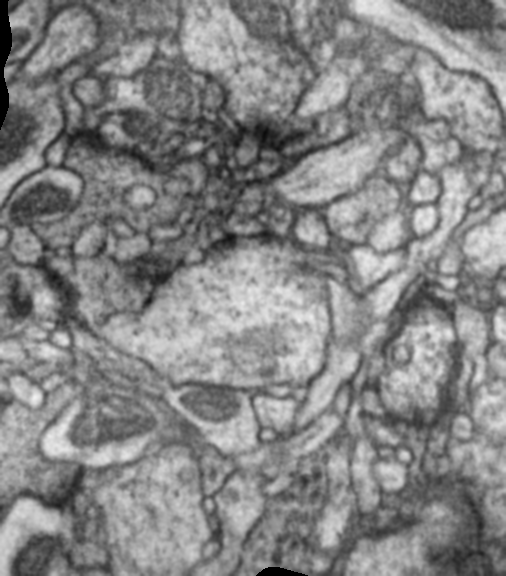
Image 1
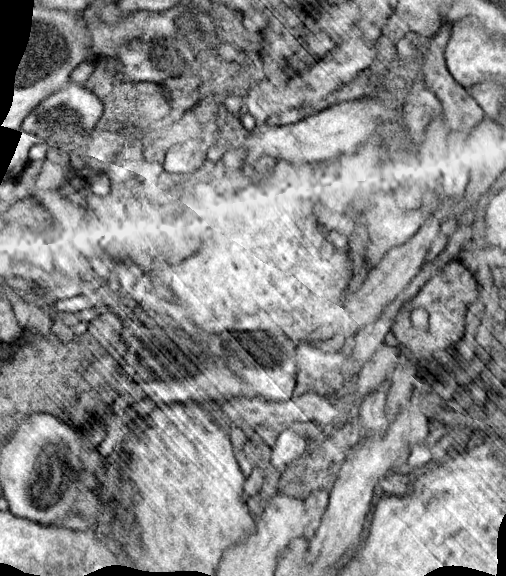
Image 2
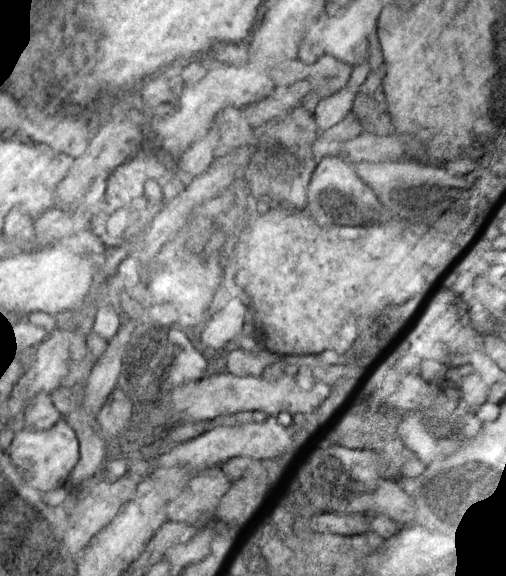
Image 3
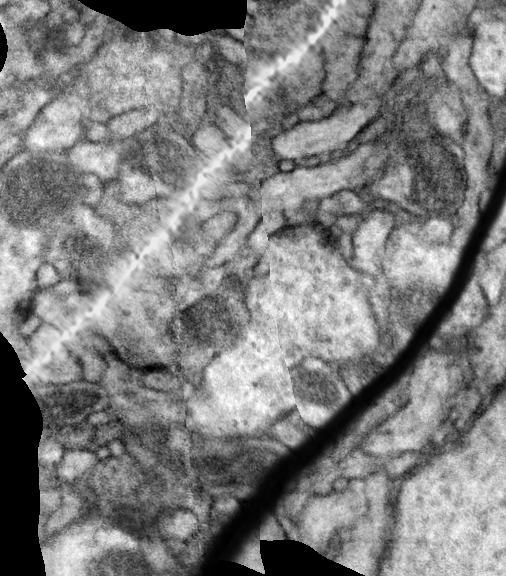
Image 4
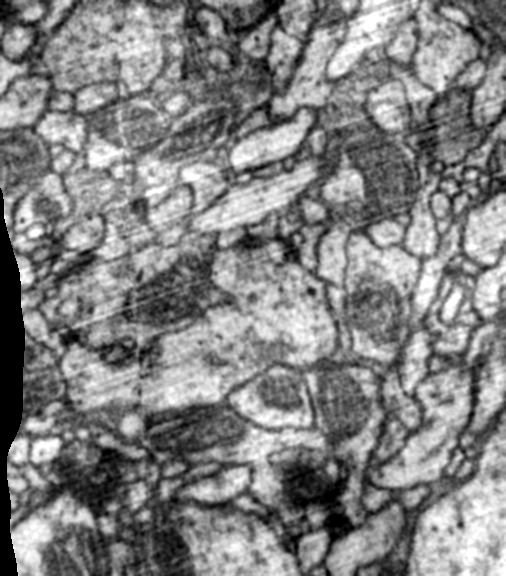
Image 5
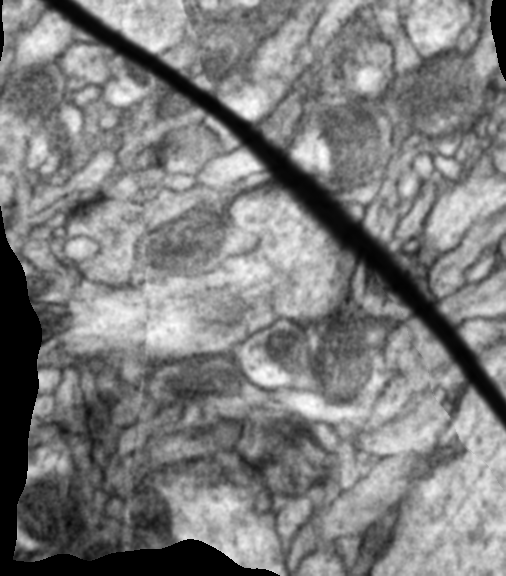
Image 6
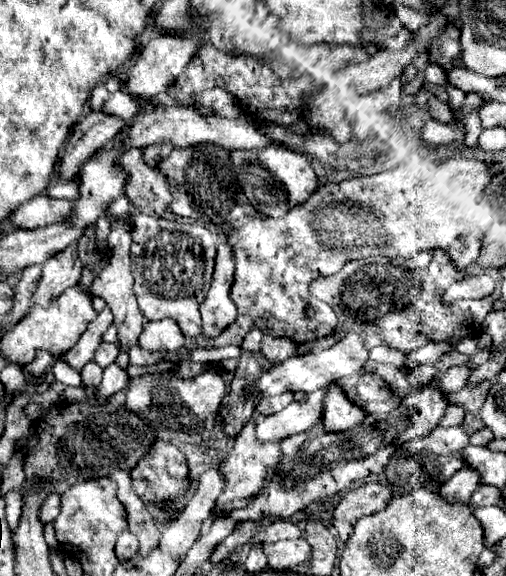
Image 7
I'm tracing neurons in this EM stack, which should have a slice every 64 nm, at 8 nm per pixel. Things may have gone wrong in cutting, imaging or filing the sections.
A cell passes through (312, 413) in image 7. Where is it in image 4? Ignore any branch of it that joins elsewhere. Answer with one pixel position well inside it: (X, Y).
(325, 135)

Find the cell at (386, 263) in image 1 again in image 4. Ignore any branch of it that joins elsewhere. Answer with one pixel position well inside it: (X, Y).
(423, 275)

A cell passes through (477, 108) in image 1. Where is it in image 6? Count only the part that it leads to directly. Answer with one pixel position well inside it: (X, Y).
(434, 20)

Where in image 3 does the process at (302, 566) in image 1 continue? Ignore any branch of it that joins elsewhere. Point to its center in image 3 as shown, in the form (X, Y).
(308, 53)

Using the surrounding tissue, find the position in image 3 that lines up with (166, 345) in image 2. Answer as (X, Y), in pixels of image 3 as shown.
(433, 220)

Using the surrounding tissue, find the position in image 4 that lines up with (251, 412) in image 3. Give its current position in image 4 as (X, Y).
(320, 162)

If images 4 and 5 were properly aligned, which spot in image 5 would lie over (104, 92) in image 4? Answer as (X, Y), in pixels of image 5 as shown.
(74, 63)

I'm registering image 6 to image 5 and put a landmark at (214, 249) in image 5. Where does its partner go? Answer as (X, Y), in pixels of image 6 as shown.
(236, 193)

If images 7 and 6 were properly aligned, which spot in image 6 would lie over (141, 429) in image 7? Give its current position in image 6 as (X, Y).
(377, 110)

